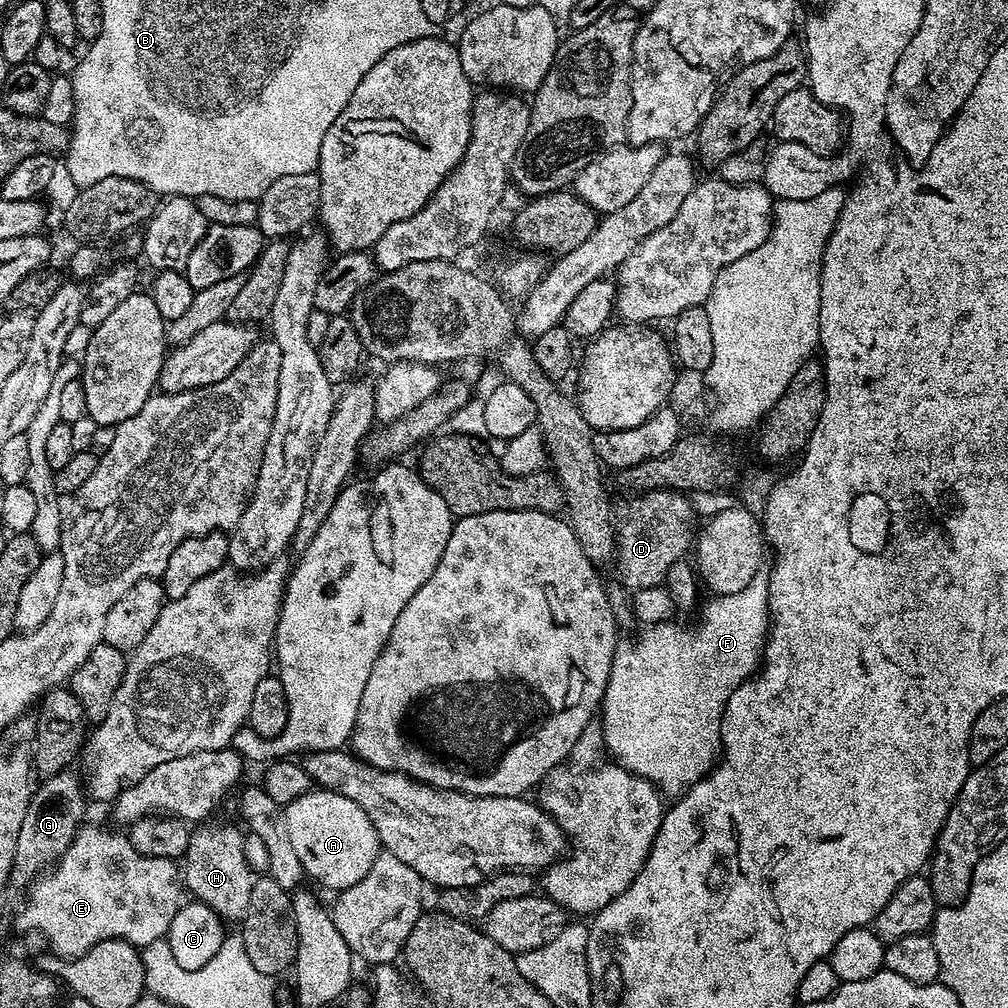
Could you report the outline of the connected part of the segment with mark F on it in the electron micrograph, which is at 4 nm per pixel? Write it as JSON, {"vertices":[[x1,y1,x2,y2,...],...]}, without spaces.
{"vertices":[[757,575,740,593,730,594,729,596,713,595,711,599,712,601,705,606,704,613,700,616,700,628,683,628,682,625,676,624,677,622,653,624,640,630,644,632,638,633,636,640,630,641,629,644,624,644,624,642,617,643,616,653,610,666,610,678,606,682,604,698,600,701,598,709,598,723,600,729,604,731,604,747,607,755,612,755,609,757,619,764,621,768,631,772,632,775,645,776,651,784,655,784,661,793,664,794,669,794,668,792,676,792,675,794,683,793,712,771,714,765,722,756,720,719,724,713,726,702,738,685,743,684,745,680,751,680,756,675,762,664,764,646,768,639,770,627,767,575]]}

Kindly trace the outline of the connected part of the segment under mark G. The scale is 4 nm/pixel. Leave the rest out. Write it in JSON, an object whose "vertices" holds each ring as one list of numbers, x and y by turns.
{"vertices":[[65,770,47,777,43,783,41,788,39,785,33,791,30,807,26,809,22,827,18,830,18,846,14,849,11,883,17,884,21,890,27,889,37,876,51,869,72,845,72,839,85,823,86,789,77,773,75,776,72,770]]}

